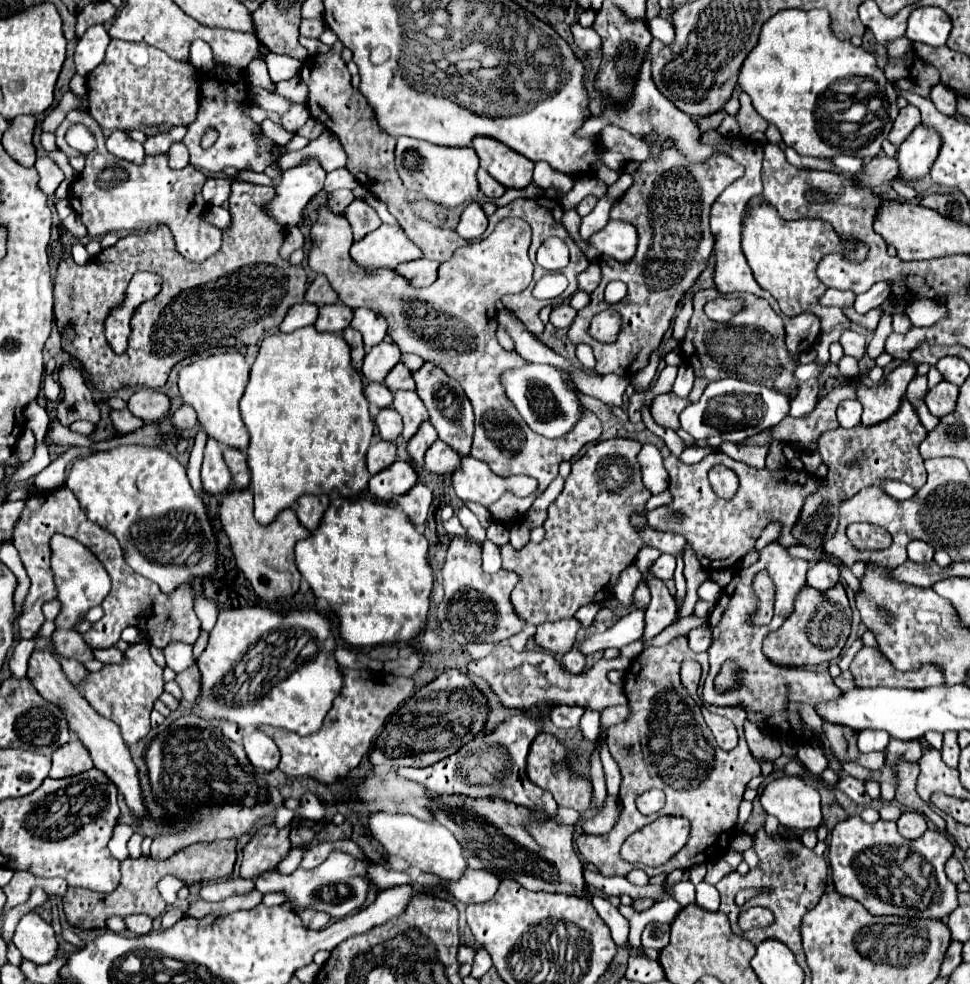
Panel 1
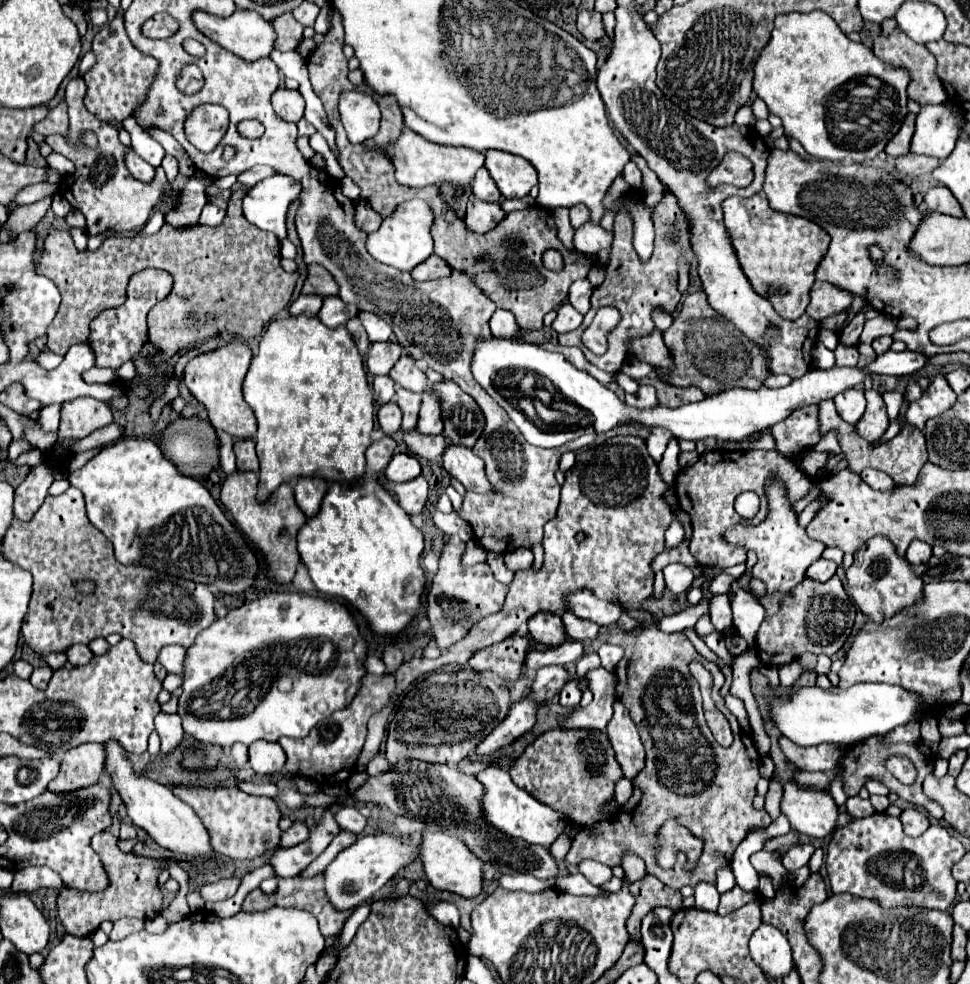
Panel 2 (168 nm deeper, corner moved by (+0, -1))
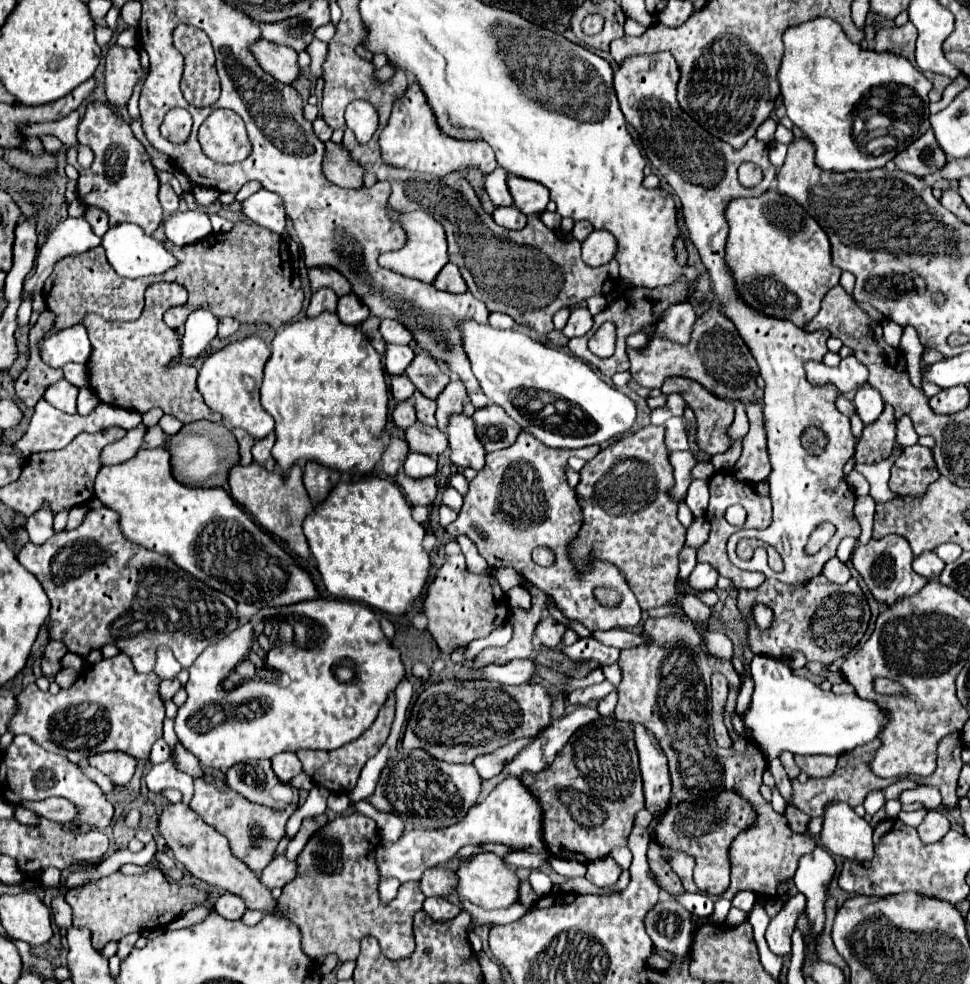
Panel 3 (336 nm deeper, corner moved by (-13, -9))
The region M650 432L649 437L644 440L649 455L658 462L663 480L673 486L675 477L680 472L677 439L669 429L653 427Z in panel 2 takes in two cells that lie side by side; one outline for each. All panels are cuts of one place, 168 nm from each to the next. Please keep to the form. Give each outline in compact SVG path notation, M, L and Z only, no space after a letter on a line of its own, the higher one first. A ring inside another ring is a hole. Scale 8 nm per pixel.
M653 427L650 432L651 434L649 434L649 437L644 442L649 451L649 455L651 455L655 462L659 463L669 445L669 441L674 437L672 432L665 428Z
M676 437L671 438L667 446L662 460L658 463L660 476L667 484L674 485L675 477L680 472L680 464L678 461L679 448Z

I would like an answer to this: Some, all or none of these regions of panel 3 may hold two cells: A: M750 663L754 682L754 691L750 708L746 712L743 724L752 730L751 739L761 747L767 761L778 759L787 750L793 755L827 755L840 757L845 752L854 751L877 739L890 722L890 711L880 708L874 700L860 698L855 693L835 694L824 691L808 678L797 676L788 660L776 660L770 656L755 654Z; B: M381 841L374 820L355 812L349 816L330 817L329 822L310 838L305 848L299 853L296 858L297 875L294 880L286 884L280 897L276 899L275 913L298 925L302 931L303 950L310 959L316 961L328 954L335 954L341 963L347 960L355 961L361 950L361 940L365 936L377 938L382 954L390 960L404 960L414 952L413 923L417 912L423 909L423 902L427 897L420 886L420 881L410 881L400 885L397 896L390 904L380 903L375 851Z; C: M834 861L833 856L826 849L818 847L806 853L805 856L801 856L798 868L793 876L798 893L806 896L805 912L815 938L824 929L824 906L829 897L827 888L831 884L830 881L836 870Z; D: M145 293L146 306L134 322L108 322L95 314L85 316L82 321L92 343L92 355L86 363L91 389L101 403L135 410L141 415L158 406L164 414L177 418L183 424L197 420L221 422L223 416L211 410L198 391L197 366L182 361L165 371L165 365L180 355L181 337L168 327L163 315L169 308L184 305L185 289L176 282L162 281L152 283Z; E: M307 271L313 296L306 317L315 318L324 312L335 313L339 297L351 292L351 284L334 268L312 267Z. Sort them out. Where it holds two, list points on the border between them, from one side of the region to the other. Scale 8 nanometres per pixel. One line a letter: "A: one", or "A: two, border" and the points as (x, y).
A: one
B: one
C: one
D: one
E: two, border (313, 293), (321, 287), (329, 287), (339, 296)

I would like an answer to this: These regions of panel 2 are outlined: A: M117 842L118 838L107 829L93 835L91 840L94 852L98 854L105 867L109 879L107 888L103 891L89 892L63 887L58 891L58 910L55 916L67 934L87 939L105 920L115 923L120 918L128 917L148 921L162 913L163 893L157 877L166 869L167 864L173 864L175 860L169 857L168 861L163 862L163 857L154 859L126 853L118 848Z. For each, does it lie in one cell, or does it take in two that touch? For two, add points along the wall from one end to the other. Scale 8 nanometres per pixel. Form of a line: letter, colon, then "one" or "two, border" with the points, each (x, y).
A: one

